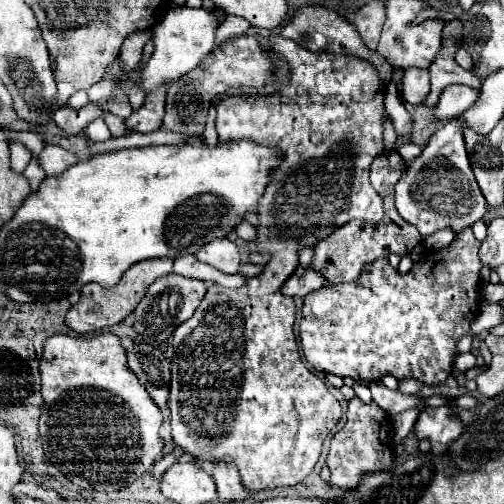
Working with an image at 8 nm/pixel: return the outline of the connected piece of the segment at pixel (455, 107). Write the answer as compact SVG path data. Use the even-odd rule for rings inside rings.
M450 85L442 91L438 107L436 107L436 119L456 117L464 113L468 107L472 107L480 97L480 89L468 87L468 85Z

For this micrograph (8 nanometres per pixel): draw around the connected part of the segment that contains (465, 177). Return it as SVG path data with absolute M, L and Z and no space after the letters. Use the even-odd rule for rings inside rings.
M452 119L448 125L438 129L430 137L422 155L406 165L404 175L396 183L396 209L404 221L418 229L422 239L444 227L452 227L454 231L472 227L488 211L488 203L468 163L462 129L464 123L460 119Z

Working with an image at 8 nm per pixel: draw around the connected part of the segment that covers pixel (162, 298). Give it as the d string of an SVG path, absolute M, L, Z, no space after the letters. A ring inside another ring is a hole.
M176 273L156 279L152 283L152 287L148 287L146 295L142 297L142 301L138 303L138 307L134 311L136 333L142 337L156 337L160 341L166 341L170 337L170 333L174 331L174 327L178 327L182 321L192 317L192 313L200 305L204 293L206 293L206 285L200 279L188 279L188 277L182 277Z

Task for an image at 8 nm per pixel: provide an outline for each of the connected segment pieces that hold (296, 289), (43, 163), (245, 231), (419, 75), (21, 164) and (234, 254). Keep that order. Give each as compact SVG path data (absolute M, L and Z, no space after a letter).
M298 267L292 273L292 277L288 277L288 281L282 285L282 293L284 295L290 295L290 297L304 297L310 291L320 289L324 283L326 283L326 279L318 271Z
M44 143L44 149L38 157L38 163L46 171L46 175L58 175L66 171L70 165L74 165L76 161L78 157L74 153L66 151L60 145L52 145L52 143Z
M244 219L236 225L236 233L238 233L238 237L244 239L244 241L254 241L254 239L256 239L256 229L254 229L250 223L246 223Z
M404 71L402 97L410 105L424 105L430 95L430 73L428 71Z
M10 143L10 151L12 151L12 169L22 173L26 169L26 165L32 159L32 153L22 145L22 143Z
M222 237L222 239L214 239L208 245L204 245L196 253L196 259L216 267L222 273L234 275L234 273L238 273L238 265L240 265L240 251L238 251L236 243Z

